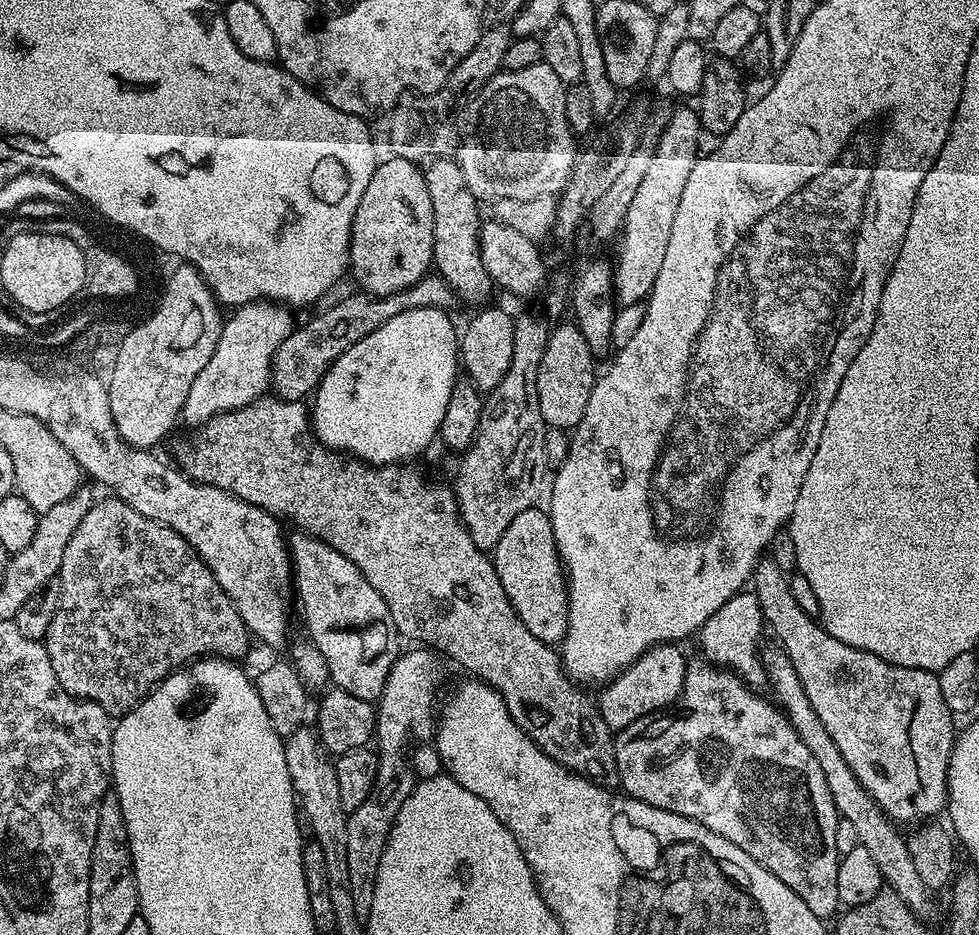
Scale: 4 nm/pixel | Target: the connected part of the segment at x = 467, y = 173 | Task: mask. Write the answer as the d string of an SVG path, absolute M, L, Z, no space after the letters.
M541 62L526 66L526 70L497 72L469 99L472 101L468 104L464 124L462 120L454 156L462 170L462 178L466 178L466 186L476 195L477 201L533 200L539 196L556 196L564 191L578 159L577 137L566 122L565 87L558 74Z

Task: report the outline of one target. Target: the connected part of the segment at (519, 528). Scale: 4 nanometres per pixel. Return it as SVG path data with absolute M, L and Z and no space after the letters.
M543 507L522 510L506 526L506 534L494 549L494 563L502 590L506 590L518 618L526 622L526 630L542 642L559 645L568 632L568 581L556 549L552 518Z

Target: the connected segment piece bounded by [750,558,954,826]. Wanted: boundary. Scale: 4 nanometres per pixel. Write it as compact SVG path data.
M761 558L752 571L750 591L758 598L764 623L776 635L775 643L790 658L814 714L826 726L826 734L834 738L838 754L846 758L846 766L854 770L854 778L874 798L874 802L897 825L919 825L931 821L945 811L948 802L948 763L954 747L952 720L954 714L942 699L942 686L937 673L921 668L894 666L869 652L838 642L813 617L806 615L790 594L788 576L771 558Z

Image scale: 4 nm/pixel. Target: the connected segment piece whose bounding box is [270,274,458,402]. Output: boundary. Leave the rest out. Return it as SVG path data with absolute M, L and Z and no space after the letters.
M439 274L424 276L414 286L406 290L398 290L386 296L348 296L337 302L333 308L317 314L313 320L308 320L304 328L293 327L291 334L278 346L276 355L272 357L272 374L270 388L279 399L303 401L303 396L311 397L320 387L321 378L330 370L332 363L354 342L362 342L366 334L374 334L378 326L390 322L398 314L415 308L443 308L452 310L458 304L458 297L452 288Z

